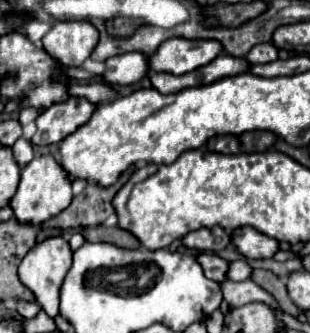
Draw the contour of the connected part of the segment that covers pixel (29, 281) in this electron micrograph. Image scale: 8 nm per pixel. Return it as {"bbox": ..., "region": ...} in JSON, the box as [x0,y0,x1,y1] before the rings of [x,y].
{"bbox":[18,237,72,317],"region":[[[50,237],[44,239],[42,243],[36,243],[28,255],[22,259],[18,267],[18,277],[20,281],[36,295],[36,301],[44,307],[44,311],[50,317],[58,315],[58,295],[60,295],[60,285],[64,281],[64,275],[68,273],[68,267],[72,265],[72,249],[64,237]]]}

